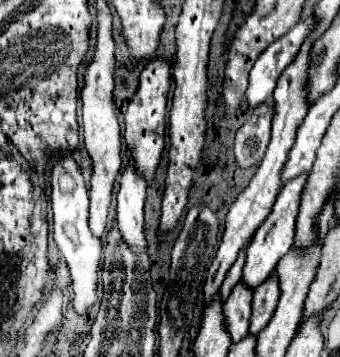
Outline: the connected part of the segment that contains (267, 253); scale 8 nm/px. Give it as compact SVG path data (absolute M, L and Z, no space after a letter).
M306 172L298 174L296 178L290 178L286 182L286 188L282 188L282 196L278 196L278 204L274 204L274 212L270 212L270 220L258 228L254 234L248 250L246 250L246 264L244 264L244 274L242 282L250 288L256 288L270 276L270 272L276 268L278 260L294 246L294 228L296 228L296 218L298 218L298 208L300 208L300 194L306 184Z

